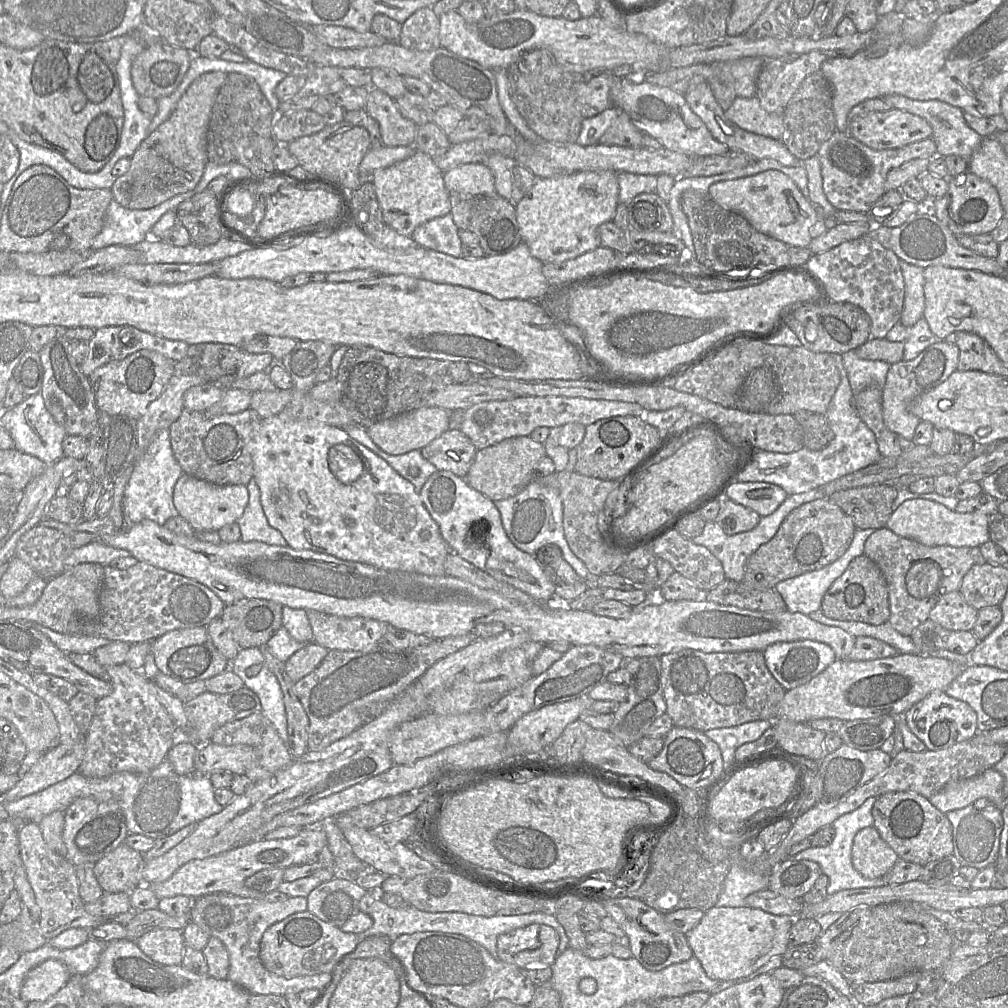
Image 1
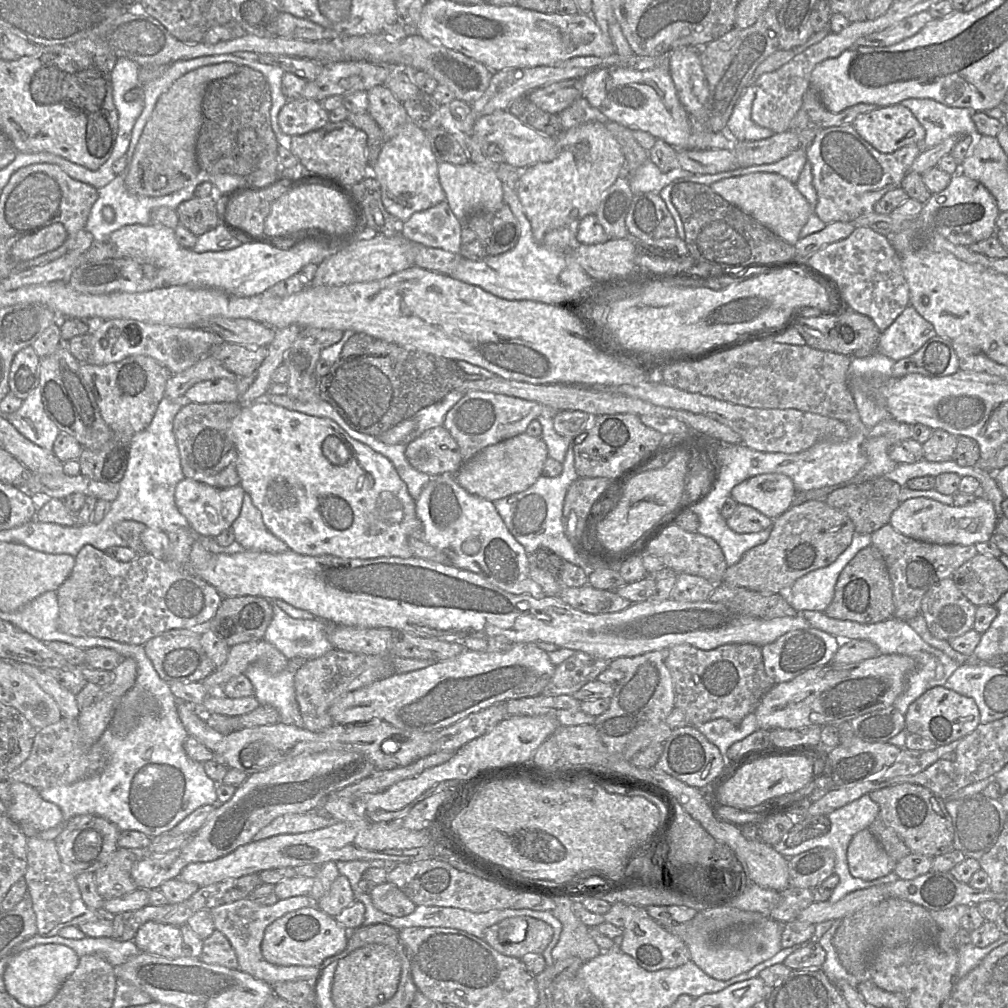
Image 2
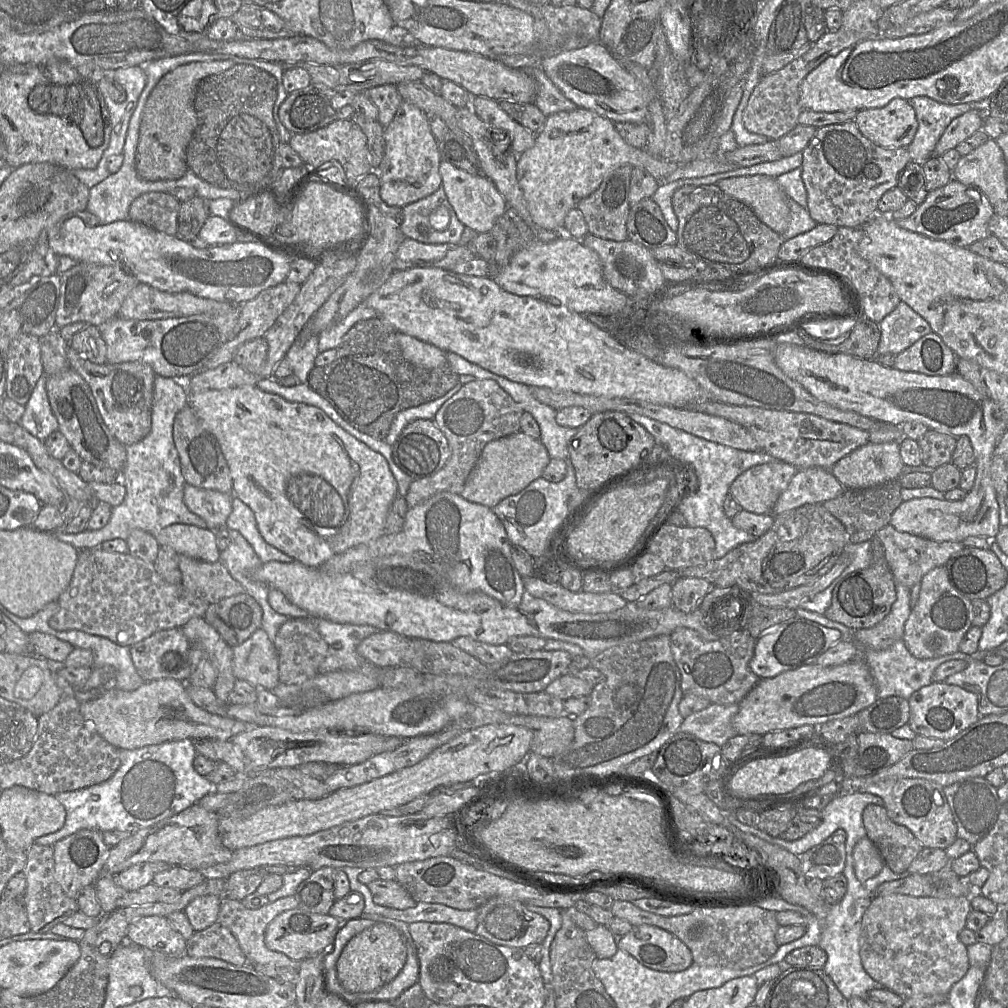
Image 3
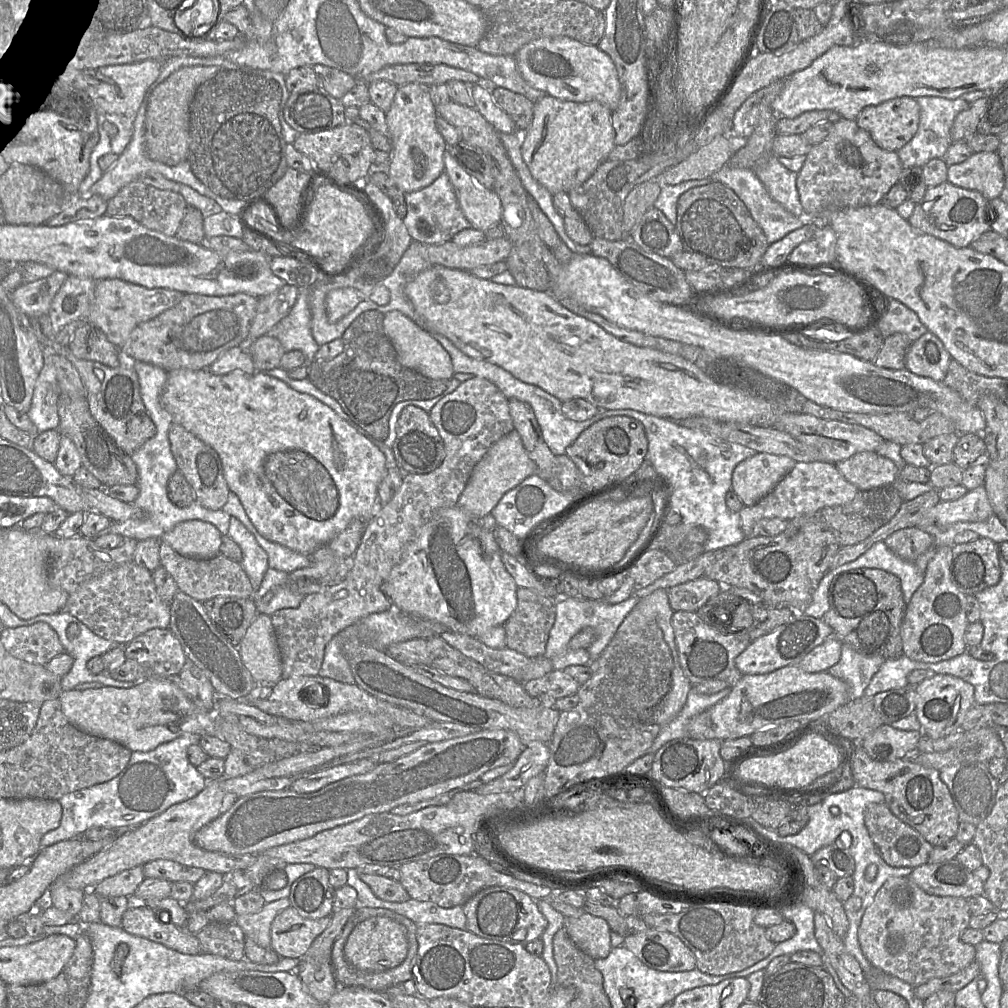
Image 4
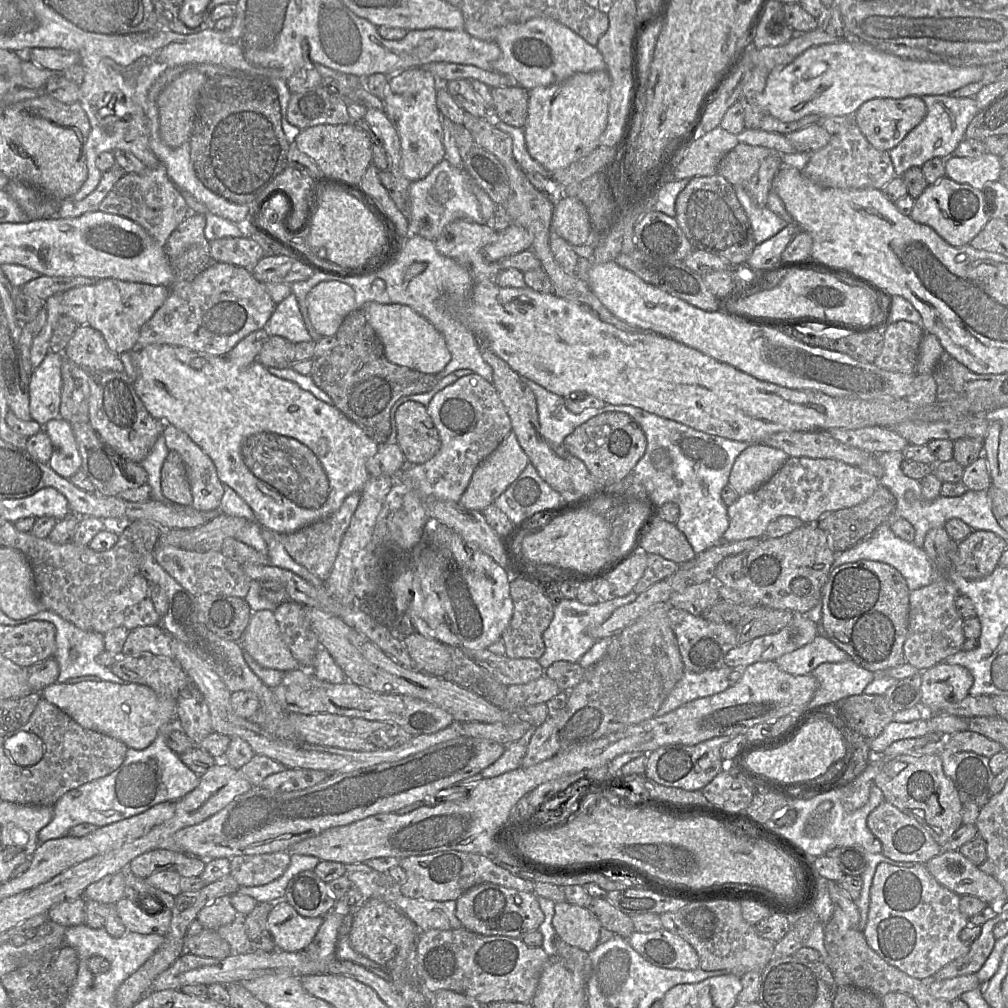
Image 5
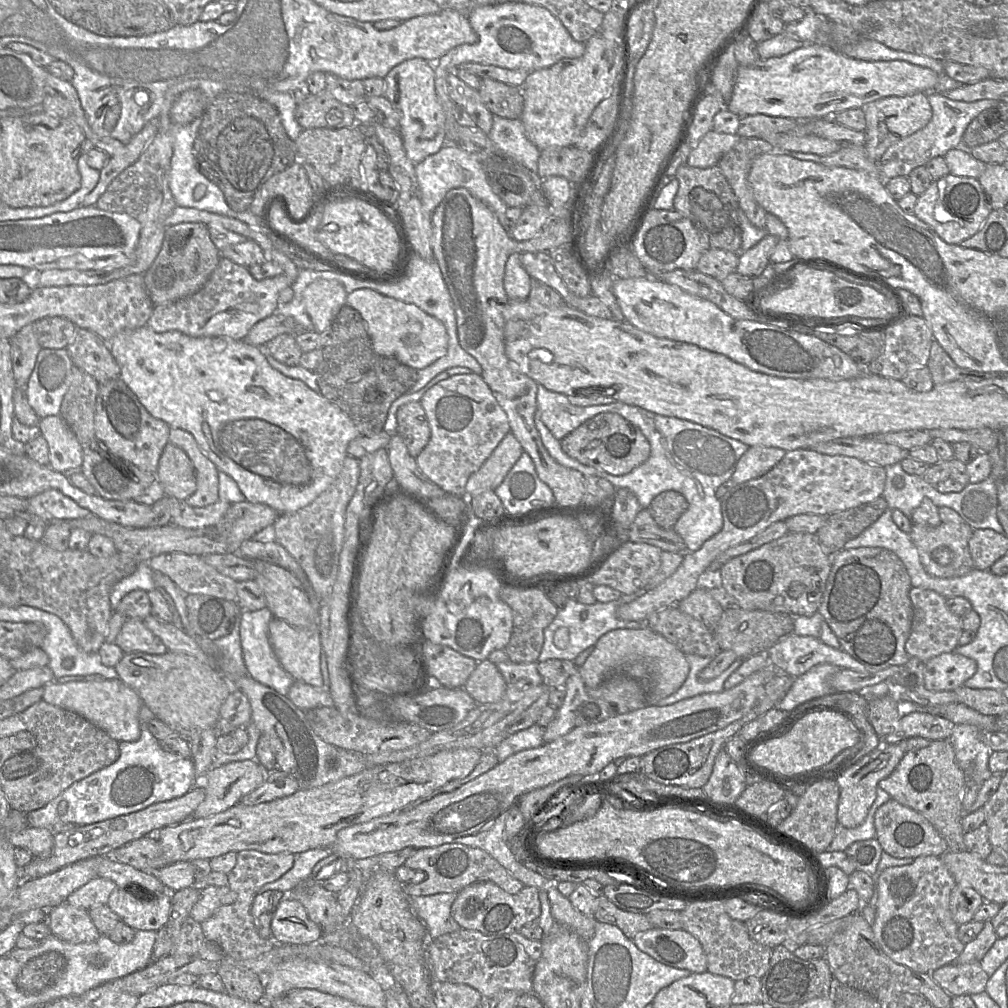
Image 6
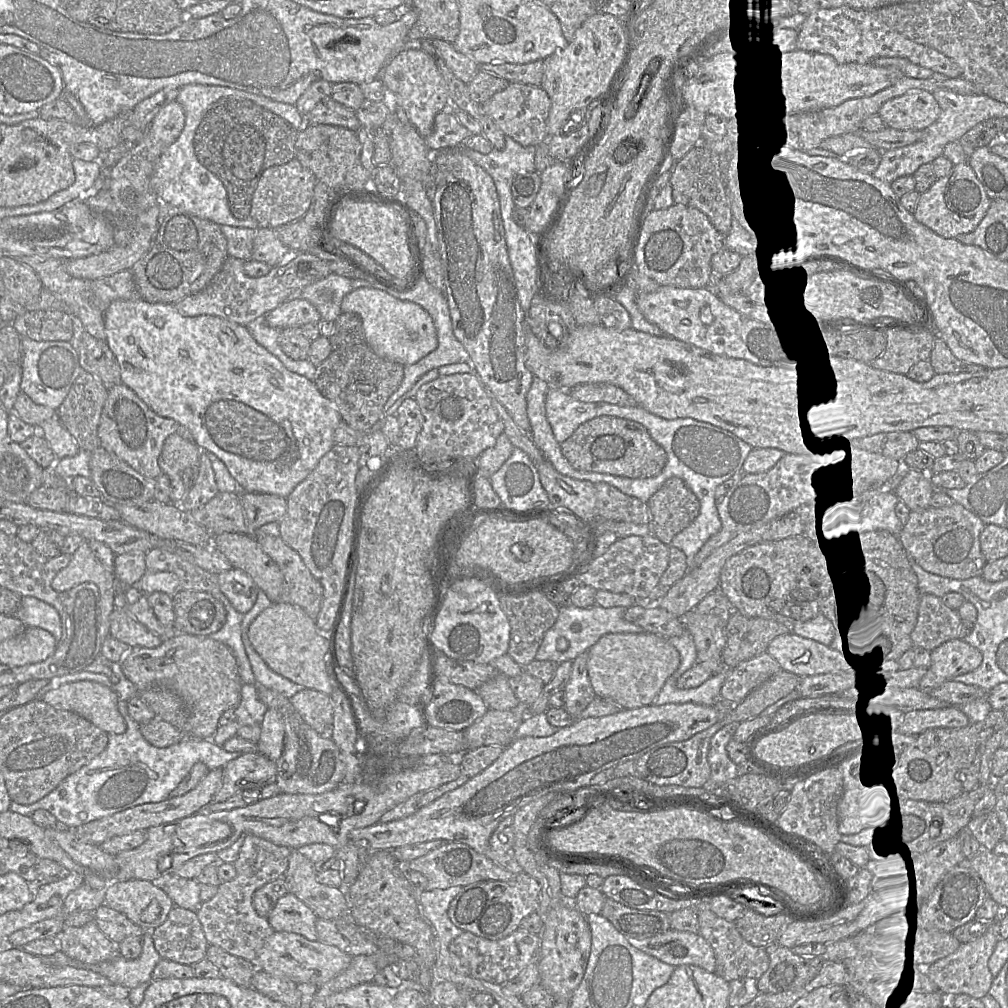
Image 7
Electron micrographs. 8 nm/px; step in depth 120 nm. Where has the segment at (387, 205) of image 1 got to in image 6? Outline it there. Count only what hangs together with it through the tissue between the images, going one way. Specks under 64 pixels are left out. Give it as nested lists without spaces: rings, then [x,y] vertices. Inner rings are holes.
[[[422,58],[405,60],[393,67],[384,80],[384,96],[400,115],[399,133],[406,154],[414,164],[418,164],[447,144],[446,118],[435,91],[434,64]]]

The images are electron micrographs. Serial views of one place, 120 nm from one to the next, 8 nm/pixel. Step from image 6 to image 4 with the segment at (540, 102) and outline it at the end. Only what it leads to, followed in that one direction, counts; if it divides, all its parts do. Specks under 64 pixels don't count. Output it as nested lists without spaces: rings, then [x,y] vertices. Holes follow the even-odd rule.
[[[544,94],[534,103],[533,122],[524,132],[522,157],[532,176],[551,195],[580,186],[616,146],[612,111],[596,100],[565,101]]]

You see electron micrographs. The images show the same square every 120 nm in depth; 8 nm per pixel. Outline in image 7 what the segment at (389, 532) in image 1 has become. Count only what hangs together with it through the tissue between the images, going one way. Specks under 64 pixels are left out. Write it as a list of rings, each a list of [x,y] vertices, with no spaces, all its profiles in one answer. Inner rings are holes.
[[[140,297],[112,302],[103,312],[103,317],[106,342],[119,364],[122,383],[132,389],[157,415],[174,419],[189,429],[193,441],[202,451],[214,453],[225,464],[237,481],[240,492],[274,494],[286,498],[335,445],[334,431],[342,421],[335,405],[319,392],[313,381],[289,371],[277,357],[258,344],[244,325],[214,315],[183,316],[174,304],[149,303]]]

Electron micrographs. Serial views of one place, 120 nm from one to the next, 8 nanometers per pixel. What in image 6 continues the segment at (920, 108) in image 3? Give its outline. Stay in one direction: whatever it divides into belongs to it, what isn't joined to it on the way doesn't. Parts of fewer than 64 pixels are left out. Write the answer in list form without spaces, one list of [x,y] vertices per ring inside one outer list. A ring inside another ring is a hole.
[[[928,94],[932,108],[930,122],[914,134],[891,145],[879,160],[880,177],[890,180],[897,176],[908,176],[918,167],[925,166],[931,159],[944,156],[949,150],[962,145],[962,136],[971,123],[984,110],[997,105],[999,101],[993,99],[974,102],[955,101],[942,94]]]

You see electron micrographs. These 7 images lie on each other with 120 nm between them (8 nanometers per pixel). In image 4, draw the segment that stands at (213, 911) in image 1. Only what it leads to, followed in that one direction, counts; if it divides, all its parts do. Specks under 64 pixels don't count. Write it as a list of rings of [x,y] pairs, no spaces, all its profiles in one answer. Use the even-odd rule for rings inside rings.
[[[288,898],[266,903],[257,913],[237,915],[235,924],[241,928],[247,938],[261,947],[271,948],[271,924],[274,918],[288,907],[290,907]]]

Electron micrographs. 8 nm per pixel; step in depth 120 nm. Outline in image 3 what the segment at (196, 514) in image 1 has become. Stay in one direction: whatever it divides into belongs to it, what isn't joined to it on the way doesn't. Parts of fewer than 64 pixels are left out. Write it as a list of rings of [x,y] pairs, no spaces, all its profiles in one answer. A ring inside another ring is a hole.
[[[185,484],[183,499],[187,508],[206,522],[208,529],[216,530],[226,526],[226,520],[232,512],[233,496]]]

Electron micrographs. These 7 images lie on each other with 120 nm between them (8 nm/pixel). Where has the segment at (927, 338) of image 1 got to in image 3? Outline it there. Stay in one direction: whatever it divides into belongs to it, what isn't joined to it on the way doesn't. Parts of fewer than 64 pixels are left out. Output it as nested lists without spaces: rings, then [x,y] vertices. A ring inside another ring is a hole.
[[[903,301],[878,325],[881,339],[877,355],[898,355],[932,333],[929,323]]]

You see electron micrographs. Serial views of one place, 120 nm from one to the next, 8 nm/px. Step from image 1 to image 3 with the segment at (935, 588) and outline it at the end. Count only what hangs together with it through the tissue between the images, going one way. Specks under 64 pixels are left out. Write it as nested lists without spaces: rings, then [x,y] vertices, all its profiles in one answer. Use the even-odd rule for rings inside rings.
[[[886,525],[875,535],[884,548],[885,559],[897,584],[908,588],[921,583],[923,577],[933,568],[945,566],[956,552],[965,548],[962,542],[939,542],[896,530],[892,525]]]

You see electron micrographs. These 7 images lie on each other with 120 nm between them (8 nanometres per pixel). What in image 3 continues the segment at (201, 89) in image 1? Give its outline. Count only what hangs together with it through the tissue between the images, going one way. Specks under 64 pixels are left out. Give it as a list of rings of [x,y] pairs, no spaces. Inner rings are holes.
[[[232,60],[191,62],[178,66],[159,80],[147,99],[140,121],[135,168],[141,179],[147,181],[176,180],[186,173],[188,170],[186,149],[197,127],[197,115],[194,109],[196,87],[203,78],[224,72],[234,65]]]

